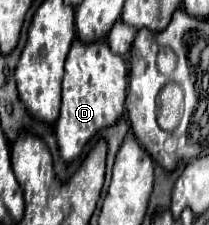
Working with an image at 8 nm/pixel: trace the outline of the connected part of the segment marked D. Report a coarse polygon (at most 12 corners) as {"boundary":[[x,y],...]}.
{"boundary":[[73,42],[55,136],[61,160],[125,114],[127,66]]}

